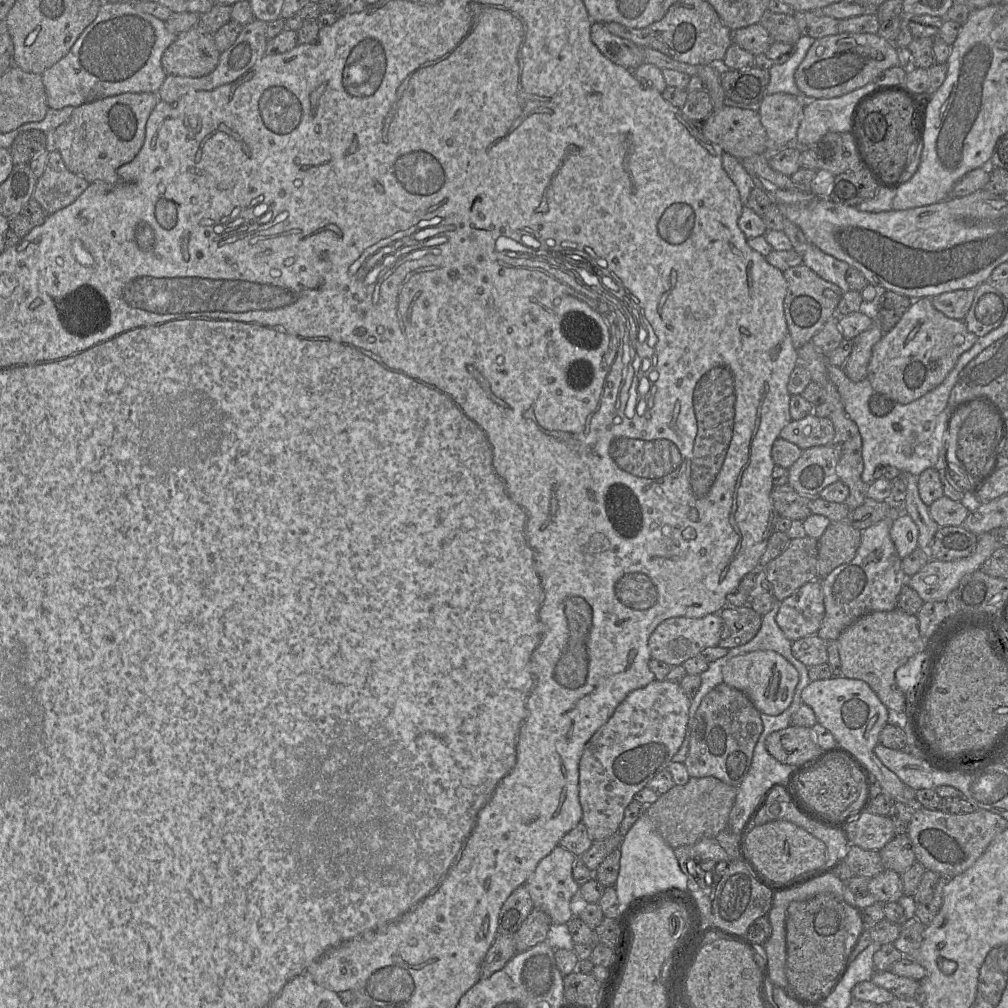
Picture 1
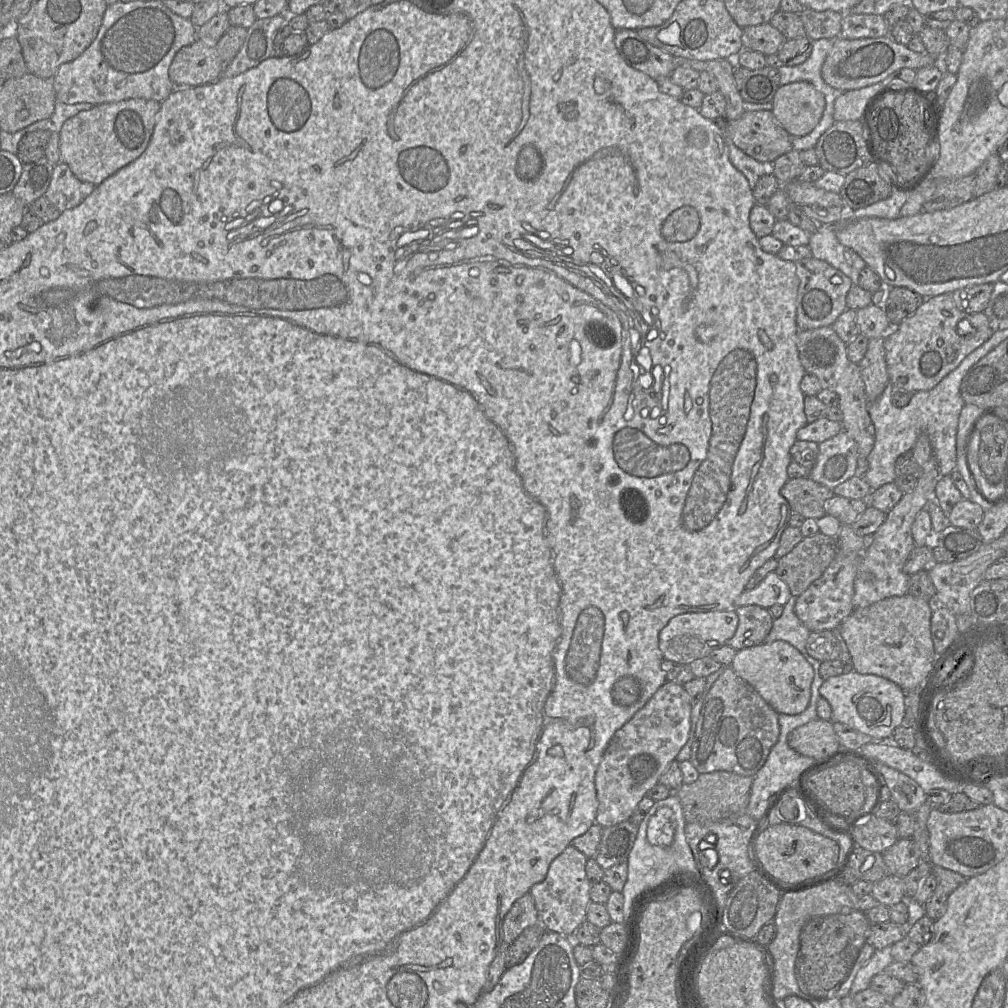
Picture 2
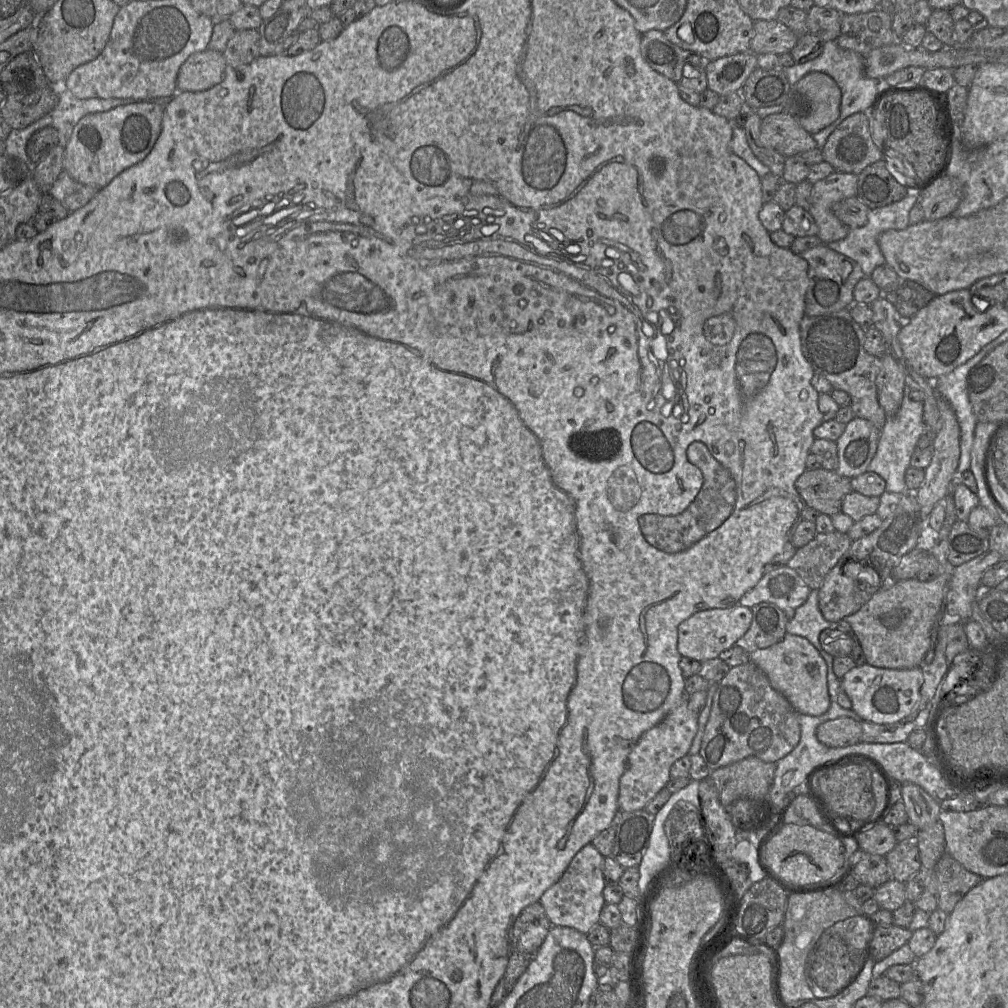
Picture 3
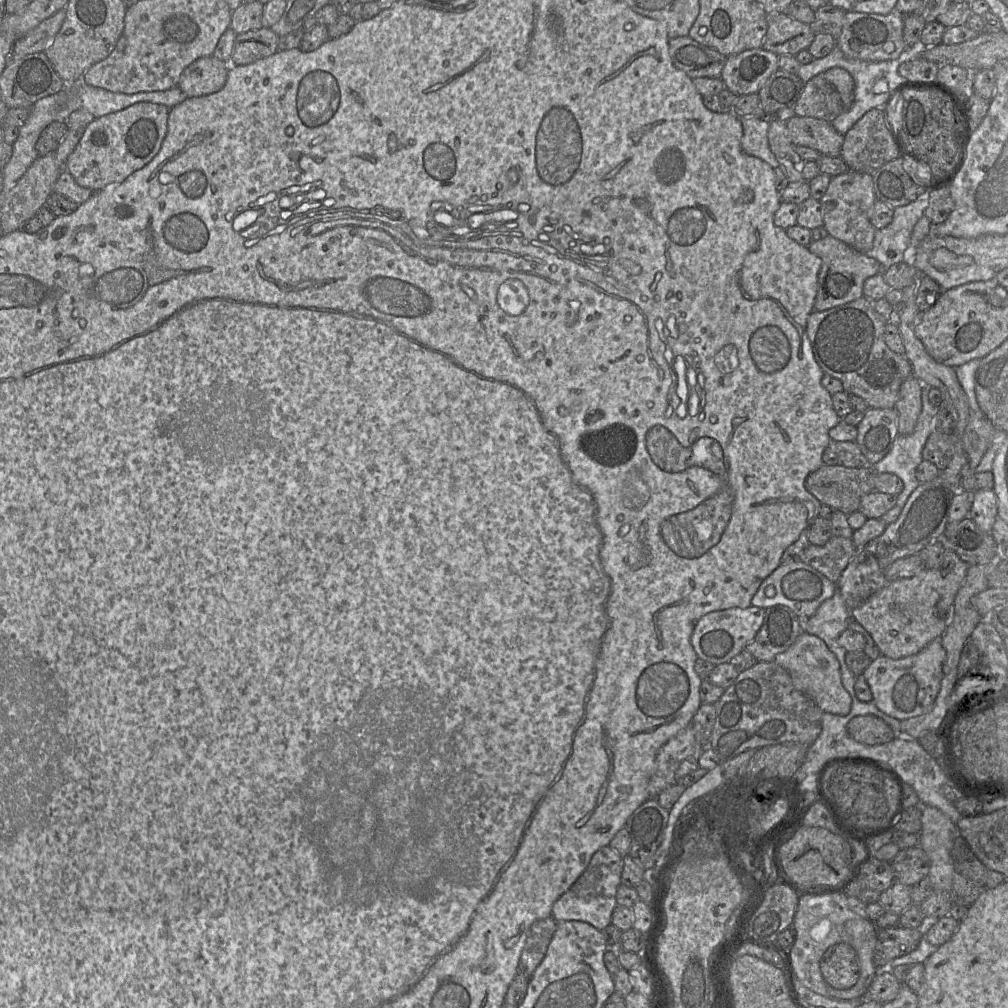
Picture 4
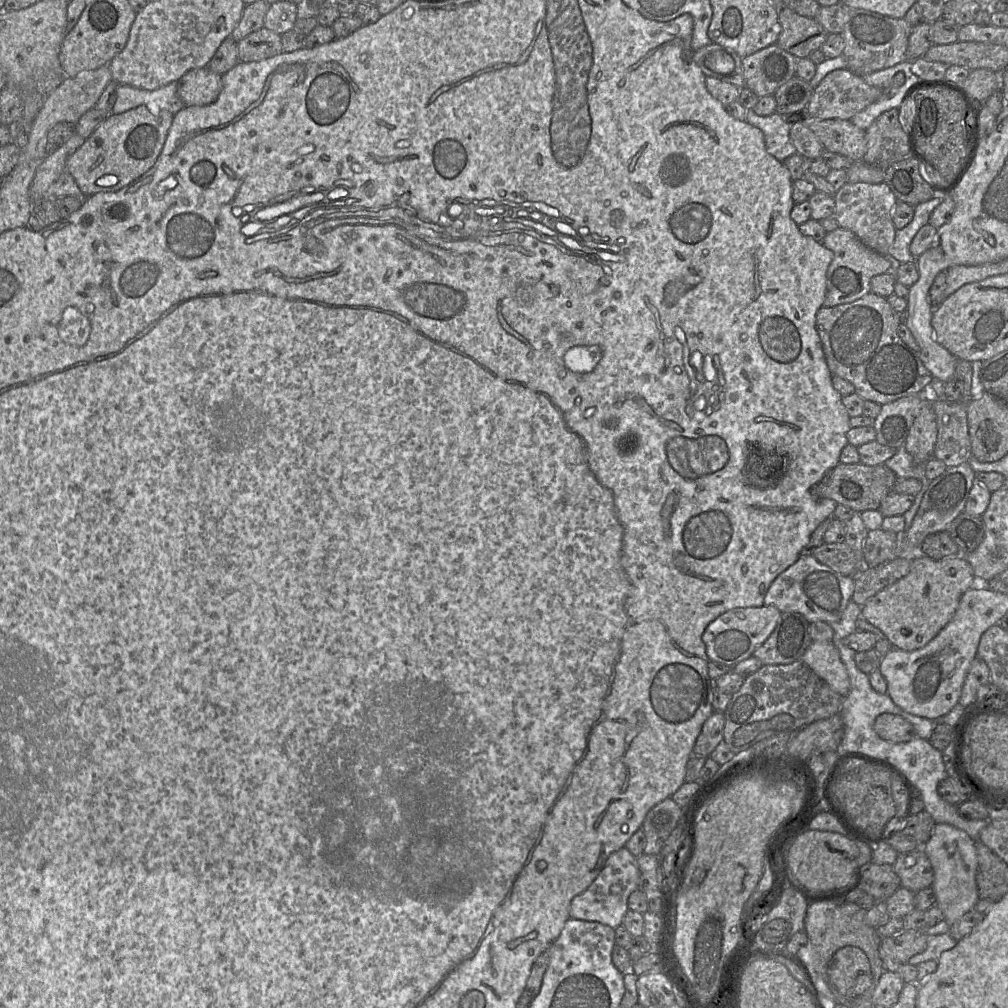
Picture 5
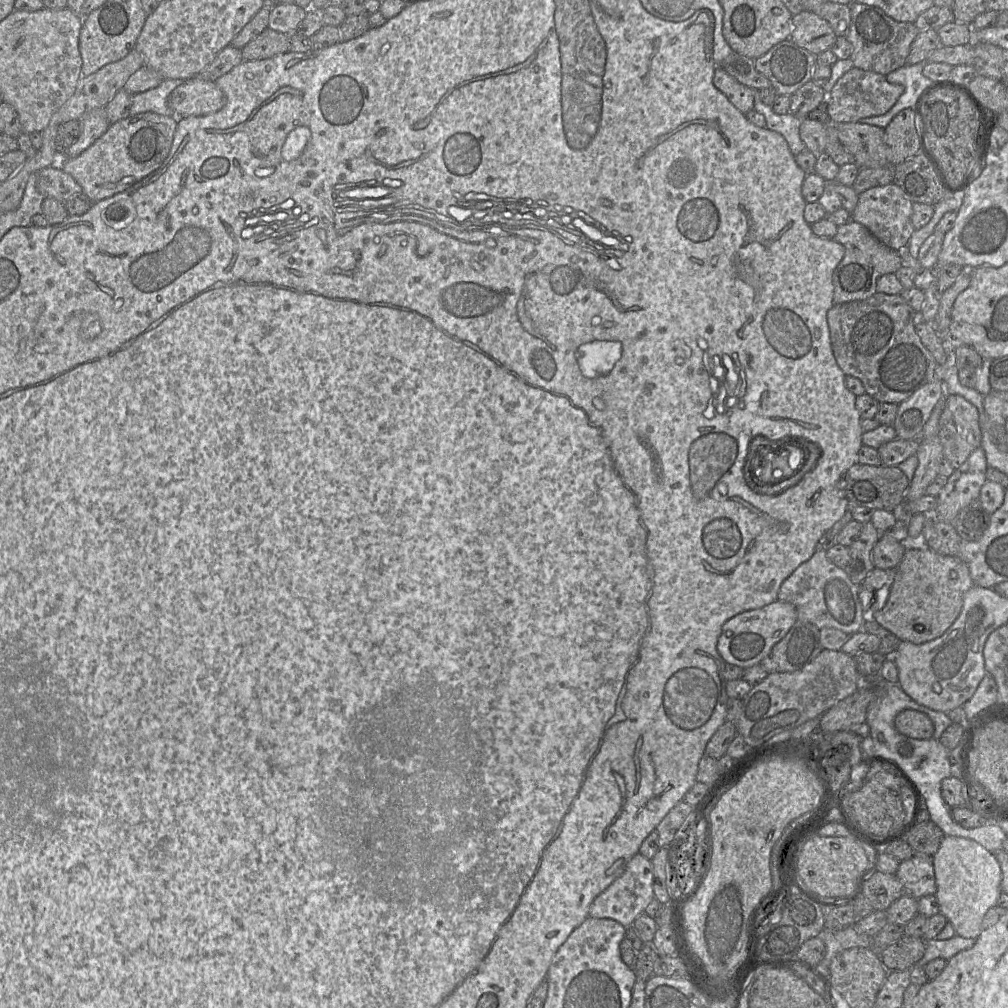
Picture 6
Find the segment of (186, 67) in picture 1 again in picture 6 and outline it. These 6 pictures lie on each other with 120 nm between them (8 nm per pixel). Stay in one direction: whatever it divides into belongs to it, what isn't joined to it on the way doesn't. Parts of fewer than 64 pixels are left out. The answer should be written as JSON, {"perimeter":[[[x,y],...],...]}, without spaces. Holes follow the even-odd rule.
{"perimeter":[[[198,77],[183,81],[168,96],[168,105],[176,118],[213,114],[225,103],[225,95],[214,81]]]}

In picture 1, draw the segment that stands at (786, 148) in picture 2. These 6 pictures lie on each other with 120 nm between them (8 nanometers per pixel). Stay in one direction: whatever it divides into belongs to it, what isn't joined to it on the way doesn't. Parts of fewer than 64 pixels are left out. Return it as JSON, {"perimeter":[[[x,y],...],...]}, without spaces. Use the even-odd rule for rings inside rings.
{"perimeter":[[[723,106],[702,123],[701,131],[723,152],[738,159],[765,155],[767,133],[758,111]]]}

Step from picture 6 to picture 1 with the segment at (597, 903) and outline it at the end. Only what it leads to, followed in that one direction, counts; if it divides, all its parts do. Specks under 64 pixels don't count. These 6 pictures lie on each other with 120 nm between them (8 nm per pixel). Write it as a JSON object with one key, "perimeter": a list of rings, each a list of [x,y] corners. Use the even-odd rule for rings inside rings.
{"perimeter":[[[556,846],[538,863],[525,884],[531,895],[534,908],[544,911],[550,917],[552,924],[566,924],[573,917],[570,904],[580,889],[580,885],[574,880],[572,873],[576,859],[579,859],[579,856],[577,857],[561,846]]]}

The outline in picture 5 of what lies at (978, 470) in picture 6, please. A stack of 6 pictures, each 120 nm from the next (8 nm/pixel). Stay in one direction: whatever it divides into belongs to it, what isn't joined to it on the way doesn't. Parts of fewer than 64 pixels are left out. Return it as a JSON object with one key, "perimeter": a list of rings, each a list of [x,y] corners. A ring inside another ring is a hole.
{"perimeter":[[[966,461],[958,466],[947,467],[943,474],[923,485],[923,496],[911,525],[896,533],[895,557],[921,555],[920,546],[933,533],[946,531],[952,521],[964,511],[976,472]]]}

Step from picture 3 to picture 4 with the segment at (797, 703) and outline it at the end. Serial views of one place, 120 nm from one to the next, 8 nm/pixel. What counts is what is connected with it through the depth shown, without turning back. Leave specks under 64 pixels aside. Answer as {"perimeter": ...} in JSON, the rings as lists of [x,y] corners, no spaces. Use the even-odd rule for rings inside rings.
{"perimeter":[[[803,632],[773,662],[786,669],[795,689],[812,698],[824,713],[846,715],[850,711],[852,698],[841,682],[839,661],[820,638]]]}

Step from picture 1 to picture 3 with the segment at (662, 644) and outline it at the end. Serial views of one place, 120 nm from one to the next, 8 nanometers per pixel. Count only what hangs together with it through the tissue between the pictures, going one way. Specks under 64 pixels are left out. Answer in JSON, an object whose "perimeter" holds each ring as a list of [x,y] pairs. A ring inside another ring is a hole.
{"perimeter":[[[741,605],[696,612],[679,624],[677,650],[682,657],[699,662],[718,658],[722,651],[734,646],[736,641],[747,632],[751,620],[751,609]]]}

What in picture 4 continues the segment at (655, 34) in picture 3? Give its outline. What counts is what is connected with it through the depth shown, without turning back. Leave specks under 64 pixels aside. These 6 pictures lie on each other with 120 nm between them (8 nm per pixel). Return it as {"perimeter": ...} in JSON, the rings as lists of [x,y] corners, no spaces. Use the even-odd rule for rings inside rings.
{"perimeter":[[[688,36],[669,41],[669,54],[674,66],[690,78],[720,78],[727,56]]]}

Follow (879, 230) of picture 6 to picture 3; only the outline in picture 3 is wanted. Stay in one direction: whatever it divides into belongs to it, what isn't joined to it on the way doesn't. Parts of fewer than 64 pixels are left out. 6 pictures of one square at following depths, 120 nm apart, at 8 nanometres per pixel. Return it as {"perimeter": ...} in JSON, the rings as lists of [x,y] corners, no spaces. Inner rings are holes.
{"perimeter":[[[834,171],[813,184],[810,213],[818,227],[817,236],[823,244],[841,240],[849,232],[849,227],[841,222],[833,212],[833,206],[857,194],[857,175]]]}

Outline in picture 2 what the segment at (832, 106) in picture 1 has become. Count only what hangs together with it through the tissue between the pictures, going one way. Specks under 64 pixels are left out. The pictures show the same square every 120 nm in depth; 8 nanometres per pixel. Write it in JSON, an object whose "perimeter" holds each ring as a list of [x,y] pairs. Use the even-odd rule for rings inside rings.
{"perimeter":[[[875,83],[856,90],[843,92],[834,102],[834,121],[859,120],[863,116],[873,95],[881,86],[882,83]]]}

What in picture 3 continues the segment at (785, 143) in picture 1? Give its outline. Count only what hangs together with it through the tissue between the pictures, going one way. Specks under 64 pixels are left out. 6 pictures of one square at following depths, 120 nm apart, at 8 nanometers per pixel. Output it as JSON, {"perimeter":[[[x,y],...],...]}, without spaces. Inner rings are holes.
{"perimeter":[[[812,72],[793,85],[793,92],[796,95],[796,100],[801,99],[807,104],[807,111],[796,118],[800,126],[811,135],[826,128],[839,117],[841,90],[836,81],[829,75],[822,72]]]}

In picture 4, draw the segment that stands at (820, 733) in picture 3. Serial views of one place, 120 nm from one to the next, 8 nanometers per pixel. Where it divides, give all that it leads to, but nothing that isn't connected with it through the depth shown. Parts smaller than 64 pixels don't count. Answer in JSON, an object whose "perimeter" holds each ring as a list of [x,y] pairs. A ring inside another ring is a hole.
{"perimeter":[[[859,715],[847,724],[849,736],[857,742],[877,745],[894,739],[892,728],[882,719],[873,715]]]}

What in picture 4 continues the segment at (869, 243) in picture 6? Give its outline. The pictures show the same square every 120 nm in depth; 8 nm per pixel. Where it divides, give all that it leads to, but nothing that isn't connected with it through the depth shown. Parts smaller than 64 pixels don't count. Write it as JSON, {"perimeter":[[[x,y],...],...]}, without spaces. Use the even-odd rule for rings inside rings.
{"perimeter":[[[830,235],[810,243],[807,247],[811,253],[817,255],[822,261],[818,274],[814,311],[828,310],[864,296],[864,281],[875,274],[881,273],[880,263],[875,258]]]}

